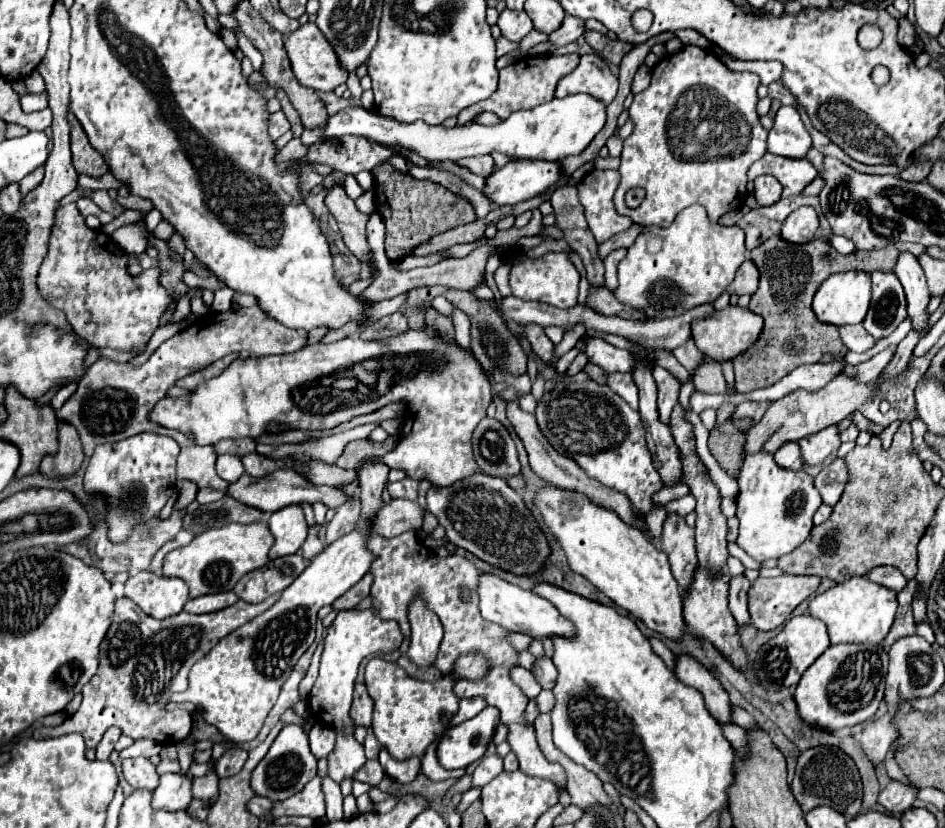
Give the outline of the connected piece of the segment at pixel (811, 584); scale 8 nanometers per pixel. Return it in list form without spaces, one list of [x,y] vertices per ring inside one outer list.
[[[778,576],[778,578],[758,578],[750,590],[748,590],[748,610],[750,610],[750,618],[752,618],[752,626],[756,626],[758,630],[774,630],[778,626],[784,624],[784,620],[790,616],[790,612],[808,596],[812,596],[816,592],[820,584],[818,576]]]

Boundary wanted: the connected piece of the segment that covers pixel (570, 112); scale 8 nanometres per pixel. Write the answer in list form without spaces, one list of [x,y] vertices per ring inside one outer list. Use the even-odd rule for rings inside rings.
[[[572,94],[566,98],[556,98],[550,102],[544,102],[530,110],[514,112],[510,118],[506,118],[502,124],[496,126],[482,126],[482,124],[466,124],[456,128],[444,128],[444,126],[428,126],[416,120],[414,124],[402,124],[400,120],[394,120],[390,116],[376,114],[368,108],[362,108],[358,104],[350,104],[348,108],[340,110],[328,120],[328,126],[324,130],[304,130],[300,140],[304,146],[312,146],[320,138],[332,136],[364,136],[368,140],[380,142],[384,146],[400,146],[412,152],[418,152],[422,158],[434,162],[434,160],[460,160],[468,156],[482,156],[500,152],[510,158],[530,158],[530,160],[562,160],[566,156],[580,154],[592,138],[600,132],[604,126],[604,106],[594,104],[594,98],[588,94]]]

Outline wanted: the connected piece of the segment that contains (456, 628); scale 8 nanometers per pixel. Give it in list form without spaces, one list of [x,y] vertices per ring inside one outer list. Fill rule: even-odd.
[[[402,532],[394,538],[384,538],[378,534],[368,534],[368,550],[374,554],[374,562],[370,564],[370,574],[374,576],[374,584],[370,590],[372,596],[372,608],[380,618],[396,620],[404,638],[408,638],[410,624],[408,624],[408,606],[414,598],[422,598],[426,606],[436,612],[444,626],[444,640],[440,644],[438,658],[434,666],[446,674],[452,676],[454,664],[458,656],[462,654],[480,654],[490,660],[490,670],[480,680],[466,680],[466,678],[454,678],[454,694],[458,698],[474,698],[482,696],[486,702],[500,710],[500,721],[508,726],[508,742],[512,752],[518,756],[520,770],[528,776],[548,778],[556,786],[564,788],[566,776],[562,766],[548,762],[536,742],[536,734],[532,726],[524,726],[524,708],[528,704],[528,698],[522,694],[522,690],[510,680],[508,670],[518,664],[518,652],[506,642],[508,630],[504,630],[498,624],[492,624],[480,616],[478,610],[478,596],[476,596],[476,584],[478,584],[478,570],[472,562],[468,562],[462,556],[448,556],[438,558],[432,550],[428,550],[422,542],[418,542],[416,532]],[[462,590],[470,590],[470,600],[462,600]]]

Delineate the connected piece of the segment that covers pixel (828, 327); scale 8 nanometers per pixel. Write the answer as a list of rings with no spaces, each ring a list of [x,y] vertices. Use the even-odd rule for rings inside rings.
[[[772,236],[758,248],[750,252],[750,258],[756,262],[760,270],[760,286],[756,294],[752,294],[750,310],[764,318],[764,332],[754,346],[734,358],[736,372],[736,390],[752,392],[756,388],[766,388],[782,380],[800,364],[818,362],[826,352],[846,354],[846,346],[838,336],[838,328],[832,324],[822,324],[812,312],[812,296],[818,286],[836,272],[846,270],[884,270],[892,272],[898,260],[898,248],[886,246],[880,250],[856,250],[852,254],[840,254],[832,248],[830,240],[814,238],[806,244],[790,244],[782,240],[782,236]]]

